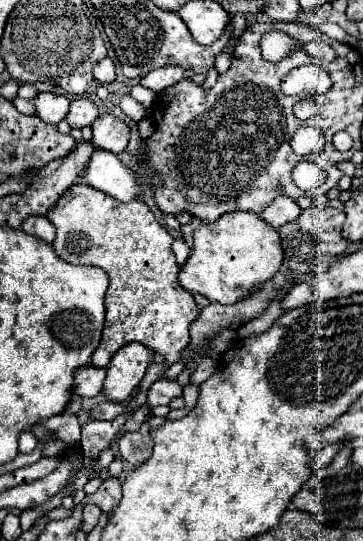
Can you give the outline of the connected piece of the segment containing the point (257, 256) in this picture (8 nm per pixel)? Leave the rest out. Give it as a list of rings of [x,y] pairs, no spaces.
[[[233,211],[195,231],[193,251],[179,271],[179,283],[189,293],[199,293],[221,305],[235,305],[269,281],[283,263],[279,233],[259,215]]]

